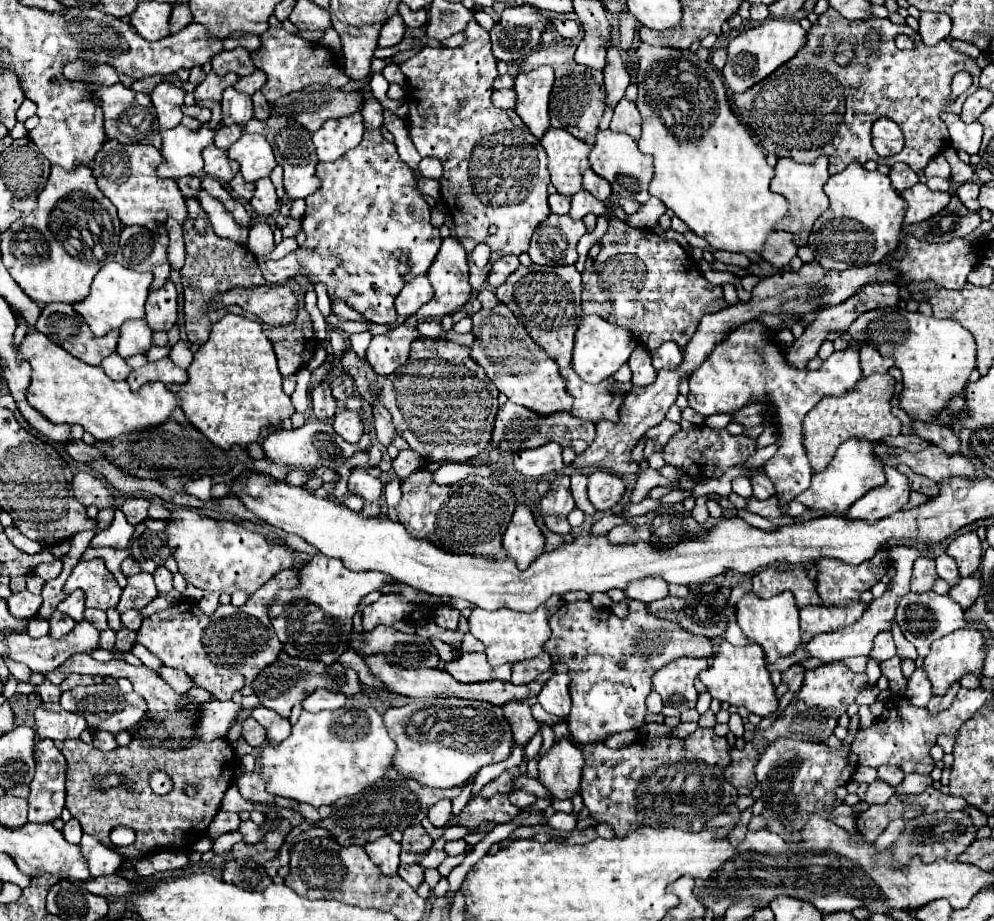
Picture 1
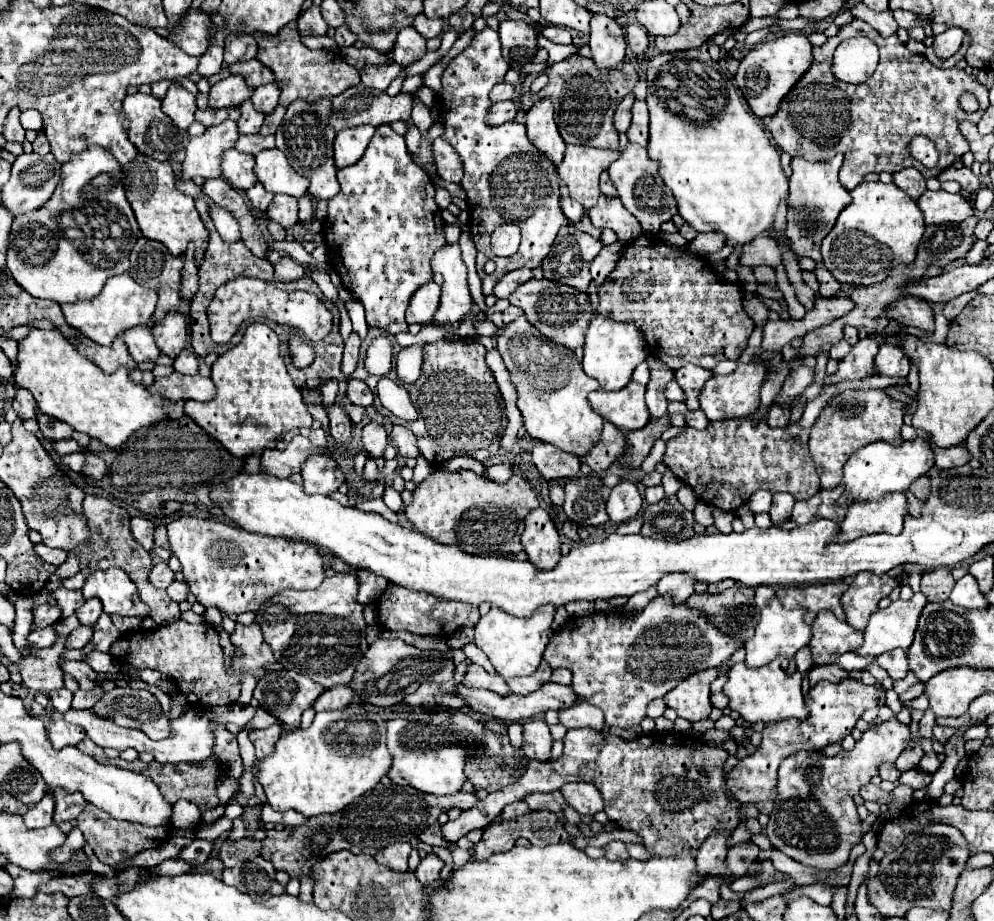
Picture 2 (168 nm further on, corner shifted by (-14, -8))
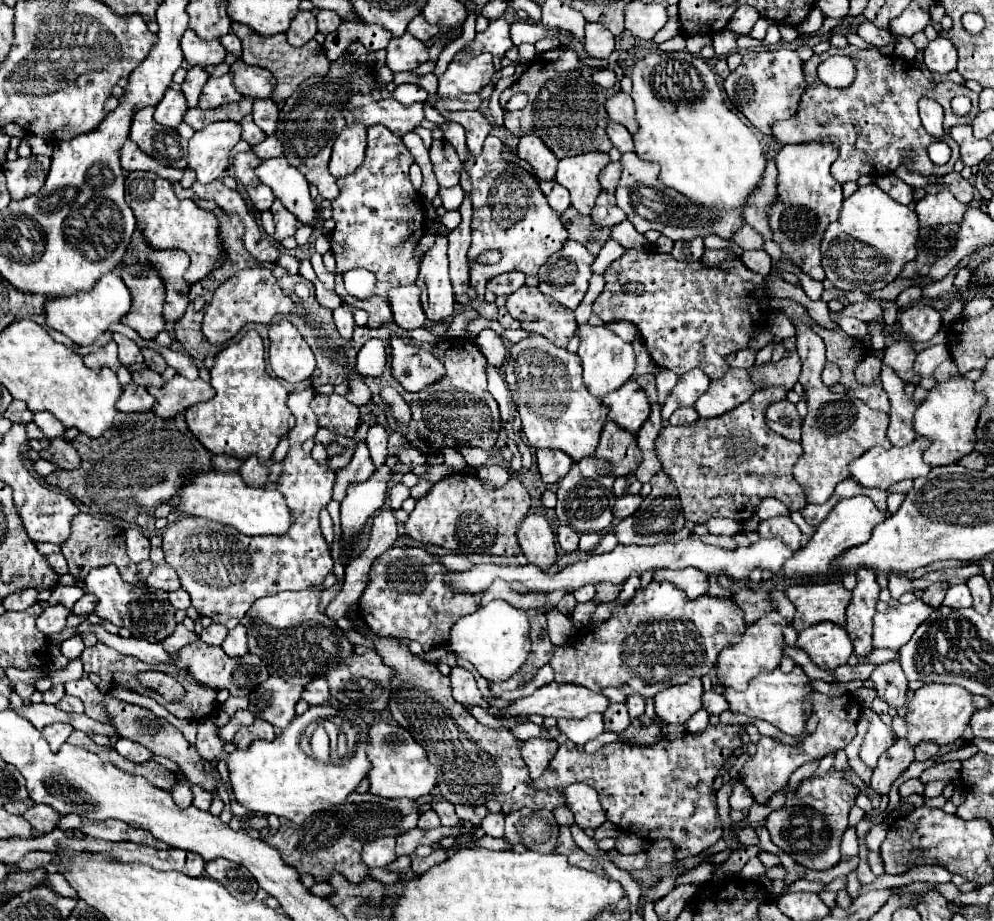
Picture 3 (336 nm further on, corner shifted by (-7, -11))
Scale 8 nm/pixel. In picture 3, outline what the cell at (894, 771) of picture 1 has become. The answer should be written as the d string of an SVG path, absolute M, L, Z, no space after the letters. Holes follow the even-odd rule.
M947 761L947 763L935 763L933 767L925 769L921 775L921 781L931 783L935 779L957 779L961 773L961 761Z

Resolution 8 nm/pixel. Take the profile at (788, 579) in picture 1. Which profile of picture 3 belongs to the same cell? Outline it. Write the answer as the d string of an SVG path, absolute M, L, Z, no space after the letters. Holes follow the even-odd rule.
M839 581L827 583L801 583L785 589L785 595L795 605L797 615L793 619L793 629L801 631L821 621L831 621L845 625L845 609L851 601L851 591Z

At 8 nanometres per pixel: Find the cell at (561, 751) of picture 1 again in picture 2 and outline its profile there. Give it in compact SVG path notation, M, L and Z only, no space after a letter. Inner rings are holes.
M564 784L560 792L564 794L564 800L580 814L596 814L604 806L600 792L596 792L592 784Z

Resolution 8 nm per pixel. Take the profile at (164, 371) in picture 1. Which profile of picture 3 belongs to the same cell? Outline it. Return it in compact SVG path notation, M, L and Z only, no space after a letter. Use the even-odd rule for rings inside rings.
M175 375L161 389L149 387L147 391L155 397L155 405L151 411L161 419L173 419L177 413L187 411L191 405L203 403L215 397L215 389L207 381L203 379L189 381L181 375Z

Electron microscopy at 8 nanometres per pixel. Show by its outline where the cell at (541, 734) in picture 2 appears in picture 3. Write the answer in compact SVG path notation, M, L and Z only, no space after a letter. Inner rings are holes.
M529 739L523 743L523 761L529 767L531 779L537 779L543 775L543 771L549 767L549 761L557 753L557 741L545 741L545 739Z

